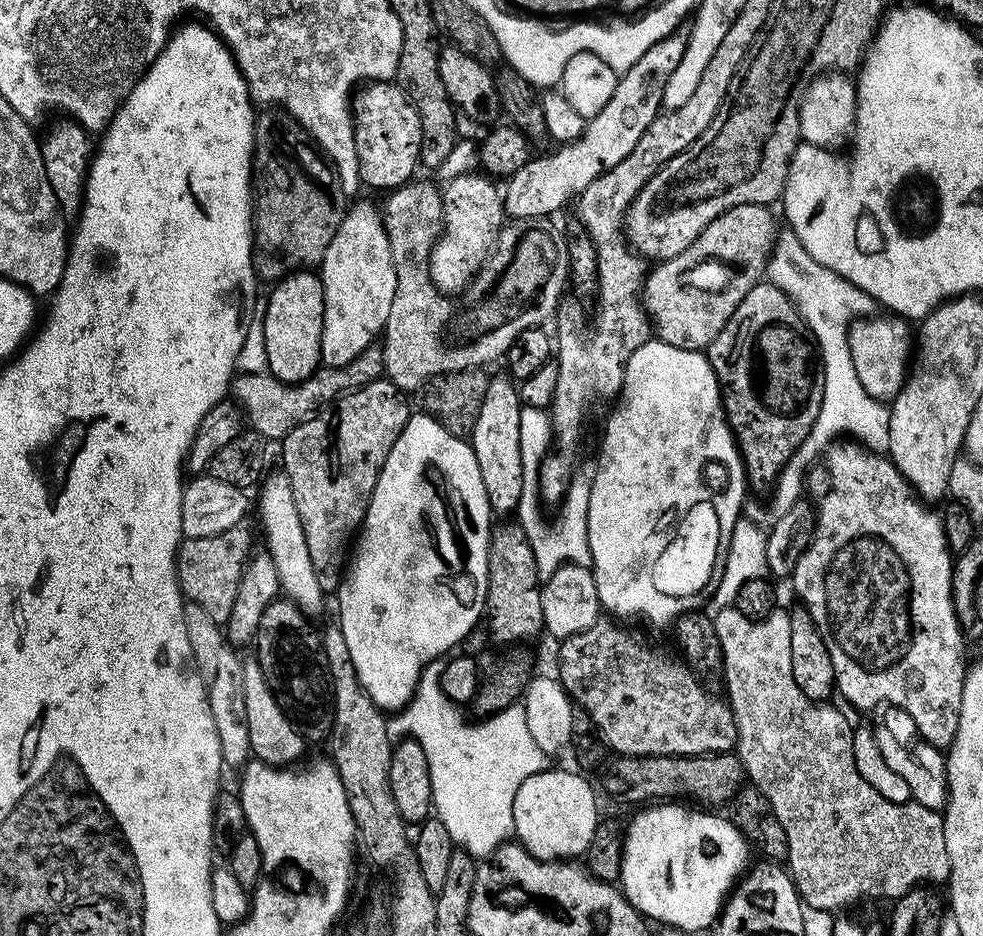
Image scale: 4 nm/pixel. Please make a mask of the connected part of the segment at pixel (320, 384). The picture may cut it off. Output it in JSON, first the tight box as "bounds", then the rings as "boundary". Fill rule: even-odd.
{"bounds":[230,346,384,442],"boundary":[[[373,346],[362,350],[362,354],[354,358],[354,362],[341,368],[317,368],[314,374],[310,374],[310,378],[300,384],[287,384],[265,373],[240,374],[233,379],[230,392],[240,411],[244,413],[251,431],[259,432],[269,442],[280,442],[290,434],[290,430],[302,426],[302,422],[315,416],[321,408],[333,403],[345,392],[366,386],[383,376],[384,353],[379,347]]]}

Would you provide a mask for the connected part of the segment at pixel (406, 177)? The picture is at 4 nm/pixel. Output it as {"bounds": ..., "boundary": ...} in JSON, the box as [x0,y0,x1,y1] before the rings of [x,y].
{"bounds":[351,82,422,190],"boundary":[[[395,82],[365,83],[355,93],[351,106],[361,185],[383,190],[401,188],[413,179],[412,171],[420,164],[422,122],[418,122],[418,110]]]}

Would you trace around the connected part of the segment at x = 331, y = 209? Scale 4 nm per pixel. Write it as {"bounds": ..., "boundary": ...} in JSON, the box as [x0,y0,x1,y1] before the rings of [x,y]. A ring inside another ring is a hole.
{"bounds":[252,110,346,281],"boundary":[[[264,110],[257,115],[252,194],[252,265],[261,281],[282,280],[291,272],[312,270],[324,261],[338,226],[342,226],[346,197],[332,161],[289,112]]]}

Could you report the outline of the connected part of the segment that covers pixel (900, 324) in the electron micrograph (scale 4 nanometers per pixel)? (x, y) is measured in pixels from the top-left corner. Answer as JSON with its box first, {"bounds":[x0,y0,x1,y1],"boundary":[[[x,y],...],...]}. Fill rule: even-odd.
{"bounds":[848,314,914,402],"boundary":[[[892,314],[878,315],[852,322],[848,330],[849,350],[866,394],[879,401],[891,402],[900,392],[904,377],[908,374],[914,340],[910,332],[908,336],[909,325],[903,319]]]}

